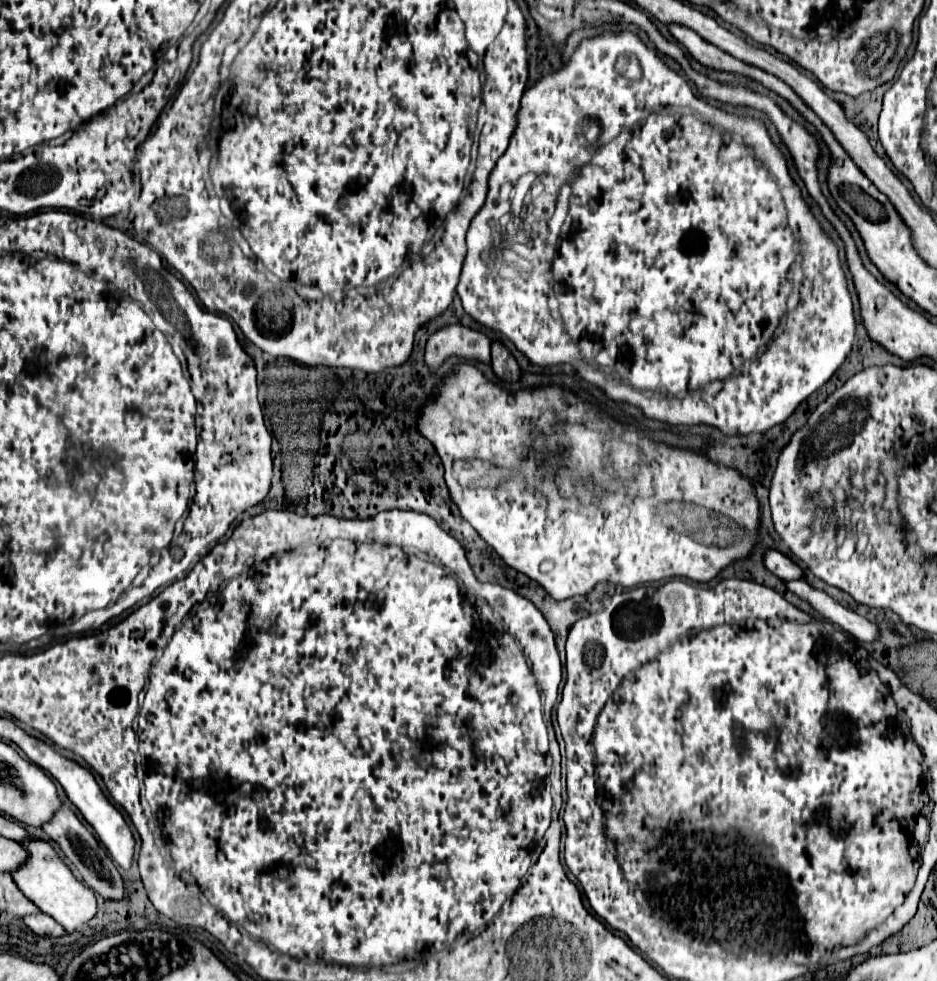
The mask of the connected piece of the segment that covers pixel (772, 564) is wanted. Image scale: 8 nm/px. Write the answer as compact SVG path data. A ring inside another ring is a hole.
M767 550L763 554L763 564L765 564L765 568L769 572L779 576L781 580L797 580L797 578L803 576L801 568L795 562L791 562L785 554L777 552L777 550Z

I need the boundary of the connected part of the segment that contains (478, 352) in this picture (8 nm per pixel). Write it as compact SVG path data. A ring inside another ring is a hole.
M451 324L429 336L425 348L425 364L435 374L451 356L491 364L489 338L461 324Z

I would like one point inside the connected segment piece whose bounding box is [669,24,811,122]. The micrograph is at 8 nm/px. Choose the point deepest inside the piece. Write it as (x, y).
(700, 49)

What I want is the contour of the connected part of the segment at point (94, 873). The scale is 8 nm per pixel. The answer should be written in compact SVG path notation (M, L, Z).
M61 810L57 812L57 820L51 820L49 824L45 824L45 834L59 844L61 852L65 854L65 858L79 870L83 882L95 892L99 894L103 900L123 900L125 898L125 884L123 878L119 874L119 870L115 868L113 860L107 856L105 848L99 846L99 842L95 840L95 836L85 828L85 824L75 816L75 812L71 810Z

